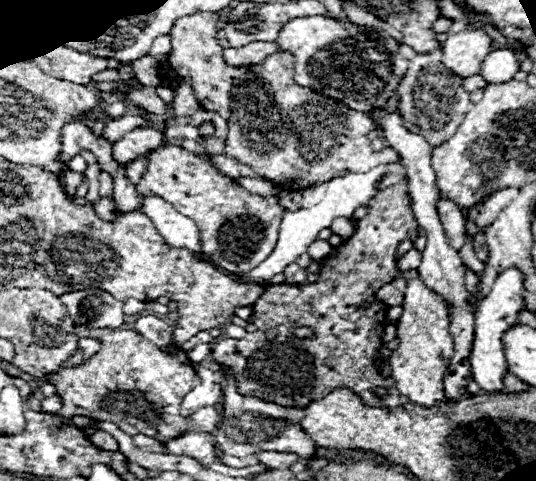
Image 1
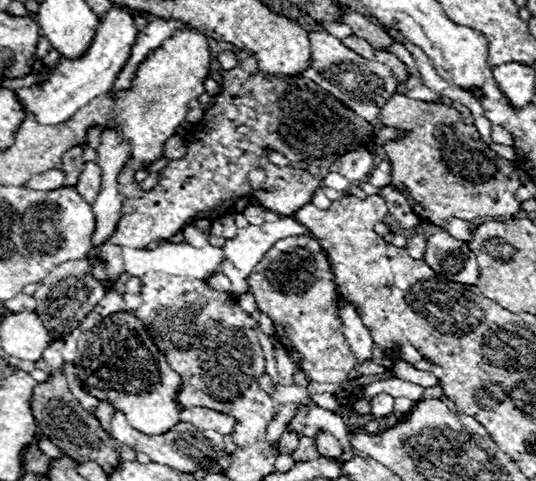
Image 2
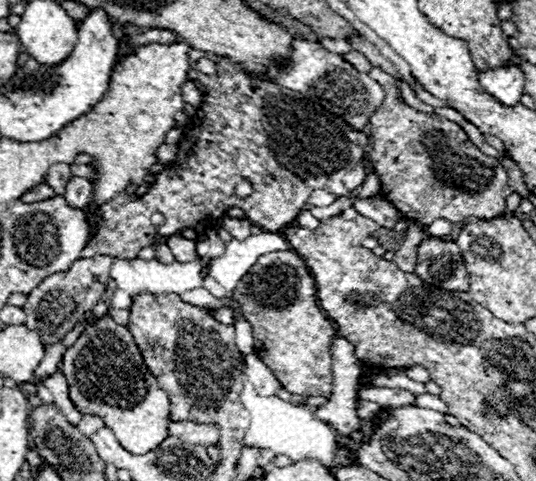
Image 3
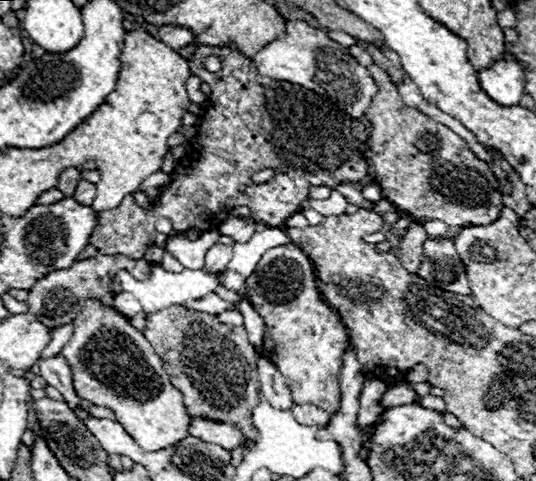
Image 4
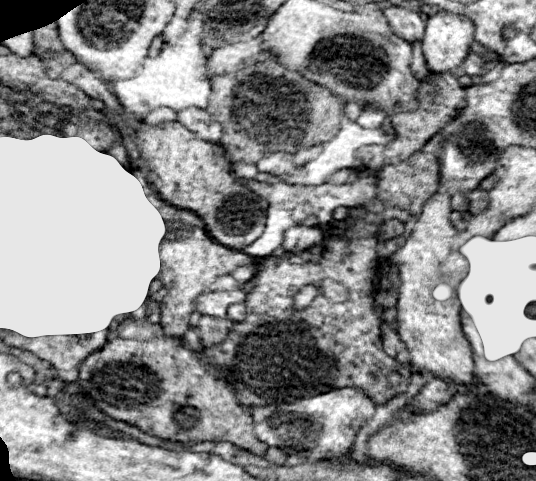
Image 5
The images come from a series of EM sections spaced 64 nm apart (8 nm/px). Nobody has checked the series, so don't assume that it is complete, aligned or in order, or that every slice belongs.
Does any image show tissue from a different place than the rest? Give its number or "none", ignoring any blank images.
none

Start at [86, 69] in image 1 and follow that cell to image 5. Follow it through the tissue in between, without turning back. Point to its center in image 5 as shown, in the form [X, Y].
[54, 62]

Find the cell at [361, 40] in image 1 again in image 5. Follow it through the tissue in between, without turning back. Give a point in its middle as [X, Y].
[359, 56]

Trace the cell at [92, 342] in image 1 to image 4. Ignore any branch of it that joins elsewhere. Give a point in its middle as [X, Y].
[437, 229]

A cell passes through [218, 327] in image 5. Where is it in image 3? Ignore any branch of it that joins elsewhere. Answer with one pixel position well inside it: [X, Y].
[379, 209]

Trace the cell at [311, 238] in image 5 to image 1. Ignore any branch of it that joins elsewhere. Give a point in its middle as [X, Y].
[293, 274]

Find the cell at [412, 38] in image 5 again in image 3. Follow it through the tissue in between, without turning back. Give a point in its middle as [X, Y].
[59, 388]

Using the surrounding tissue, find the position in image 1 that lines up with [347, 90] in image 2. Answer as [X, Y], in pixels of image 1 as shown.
[264, 417]

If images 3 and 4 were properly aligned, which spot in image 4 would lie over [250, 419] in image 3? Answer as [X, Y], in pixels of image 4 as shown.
[263, 431]

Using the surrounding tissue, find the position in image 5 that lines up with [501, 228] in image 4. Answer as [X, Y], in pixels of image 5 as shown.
[69, 358]

